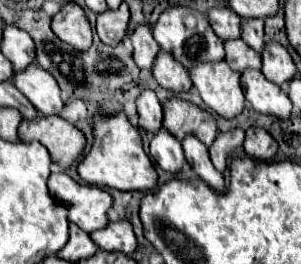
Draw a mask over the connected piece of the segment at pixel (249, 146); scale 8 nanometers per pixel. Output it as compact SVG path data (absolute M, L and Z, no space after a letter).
M249 127L247 135L245 135L243 149L253 159L269 161L277 153L277 141L271 137L269 131L265 131L261 127Z

